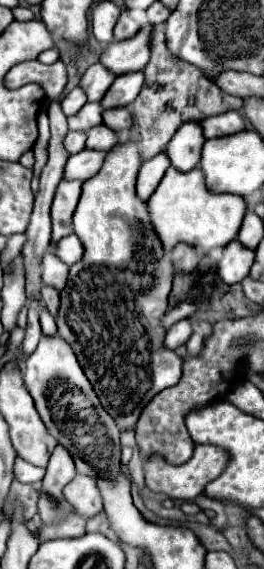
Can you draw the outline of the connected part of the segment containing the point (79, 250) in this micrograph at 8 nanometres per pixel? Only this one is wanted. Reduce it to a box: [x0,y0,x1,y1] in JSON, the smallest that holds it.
[54,235,84,265]

